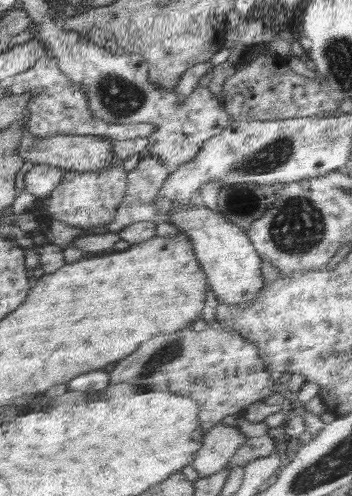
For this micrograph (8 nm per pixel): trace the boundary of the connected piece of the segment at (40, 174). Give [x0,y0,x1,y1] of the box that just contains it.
[25,164,64,198]

